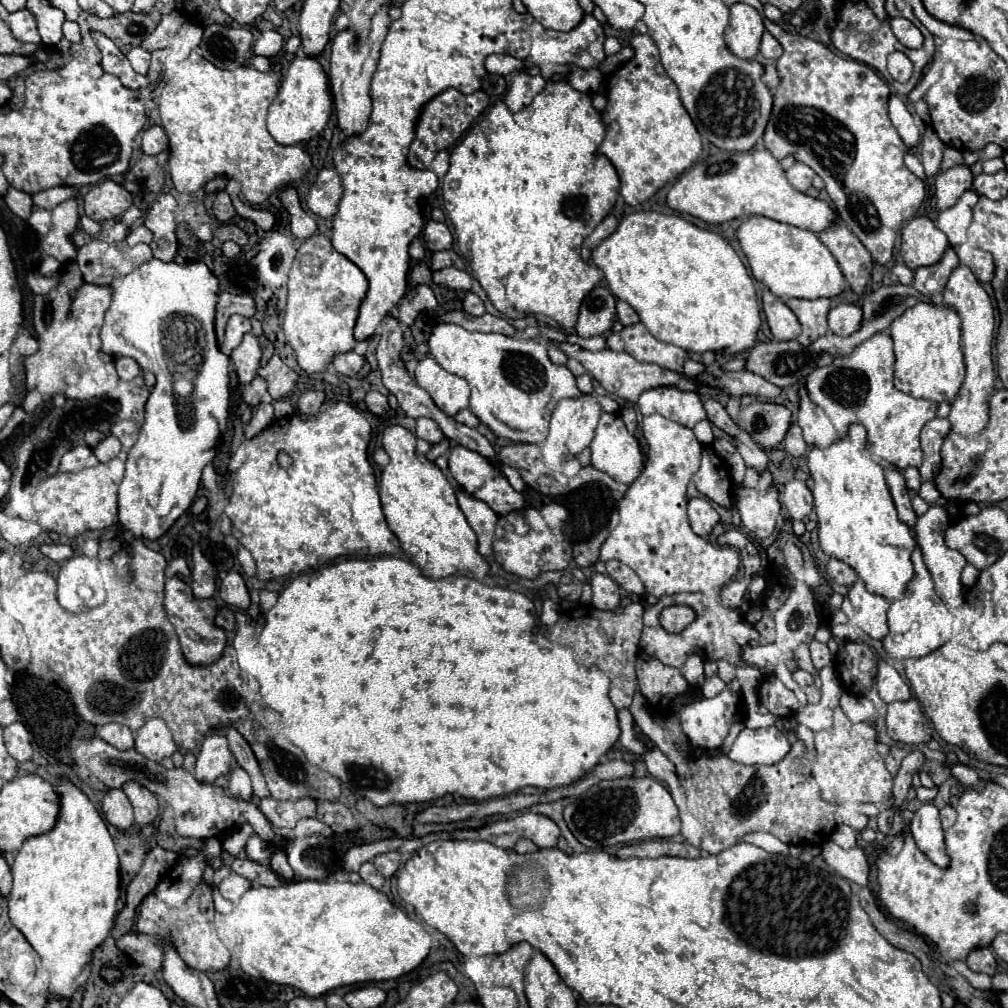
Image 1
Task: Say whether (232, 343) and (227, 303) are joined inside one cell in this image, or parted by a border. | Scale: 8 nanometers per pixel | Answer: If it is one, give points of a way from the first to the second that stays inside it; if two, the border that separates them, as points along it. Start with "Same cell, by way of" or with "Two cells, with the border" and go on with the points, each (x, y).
Two cells, with the border (223, 349), (223, 338), (225, 338), (225, 330), (230, 317), (235, 314), (243, 314), (243, 316), (251, 320)

